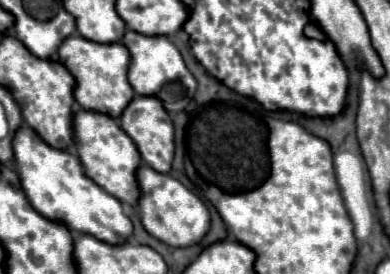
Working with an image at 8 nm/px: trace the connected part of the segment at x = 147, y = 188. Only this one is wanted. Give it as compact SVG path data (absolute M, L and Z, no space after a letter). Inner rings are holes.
M141 166L137 170L137 180L141 186L141 198L137 204L137 212L141 216L145 230L151 236L155 236L157 240L169 246L193 246L207 234L209 224L211 224L207 206L201 202L199 196L187 190L177 178L155 172L149 166Z

